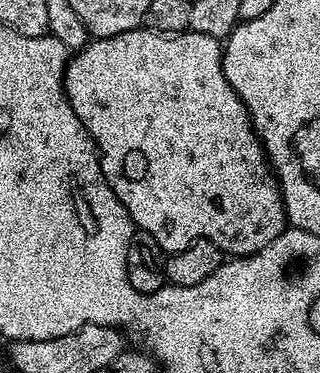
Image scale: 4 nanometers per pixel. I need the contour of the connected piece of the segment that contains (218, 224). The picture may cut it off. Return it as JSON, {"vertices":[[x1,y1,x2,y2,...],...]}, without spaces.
{"vertices":[[139,26,124,34,91,39,85,48,77,49,71,55,74,57,71,60,69,57,65,65,66,97,78,122,85,126,86,135,94,140,96,155,102,167,102,179,108,182,116,198,120,198,129,223,137,231,148,233,166,254,184,250,184,246,188,246,197,238,211,240,217,248,231,257,243,258,249,251,273,245,274,239,281,234,282,227,285,229,288,224,286,211,282,205,282,189,278,186,278,179,274,177,274,169,270,167,262,142,254,132,254,124,250,121,244,102,238,97,236,90,232,90,228,78,224,78,222,73,222,49,220,40,209,37,208,34,191,30,177,34,163,34]]}

